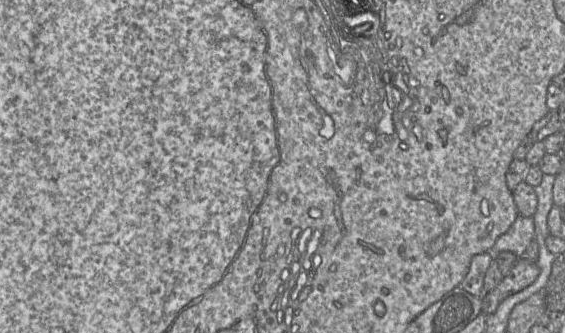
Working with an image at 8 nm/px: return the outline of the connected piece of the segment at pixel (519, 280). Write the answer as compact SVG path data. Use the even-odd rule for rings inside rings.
M519 257L509 274L492 291L481 296L481 313L485 315L494 313L506 298L534 283L539 274L540 269L536 262Z

